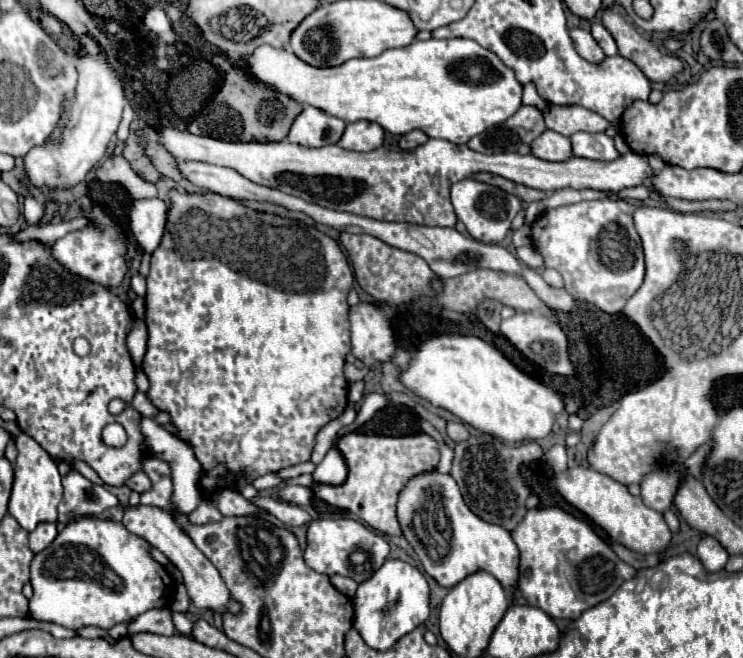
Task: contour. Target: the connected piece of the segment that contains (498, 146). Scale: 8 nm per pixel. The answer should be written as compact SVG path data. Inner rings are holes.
M521 106L509 120L499 126L473 136L467 146L475 152L497 154L497 152L517 152L521 144L529 144L545 132L543 114L537 108Z

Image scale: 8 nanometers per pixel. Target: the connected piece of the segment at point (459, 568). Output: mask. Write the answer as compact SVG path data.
M429 472L411 478L397 502L397 516L403 536L415 548L425 572L443 588L453 588L469 574L479 570L495 576L505 590L517 590L519 550L511 534L477 518L463 502L457 482L451 474Z

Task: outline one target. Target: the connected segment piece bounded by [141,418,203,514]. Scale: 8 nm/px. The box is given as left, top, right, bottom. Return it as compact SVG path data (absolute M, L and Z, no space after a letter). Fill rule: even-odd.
M143 418L141 422L141 430L145 430L145 442L149 442L149 450L153 450L153 456L157 458L165 458L171 466L173 466L173 504L181 510L181 512L193 512L199 502L203 500L203 494L199 492L199 474L201 474L201 464L193 452L191 446L187 446L185 442L181 442L179 438L175 438L171 432L167 432L163 426L159 426L155 420L151 418Z

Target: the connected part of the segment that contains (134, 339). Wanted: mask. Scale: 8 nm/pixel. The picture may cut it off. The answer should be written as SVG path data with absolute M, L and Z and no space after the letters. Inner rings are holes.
M135 320L133 330L129 332L129 338L127 338L127 348L131 352L135 368L139 368L143 364L145 350L147 350L147 326L143 320Z

